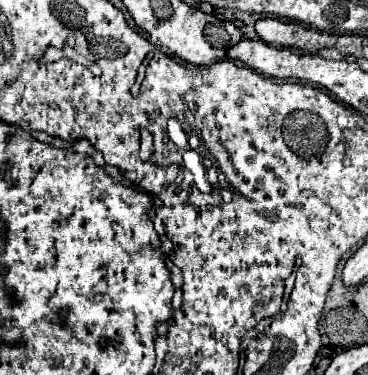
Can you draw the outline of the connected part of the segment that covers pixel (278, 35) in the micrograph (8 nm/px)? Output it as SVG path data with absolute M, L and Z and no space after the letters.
M274 17L260 19L256 23L256 33L268 45L296 47L306 53L316 53L316 51L330 45L328 35L322 35L316 29L308 29L300 23L284 23Z

